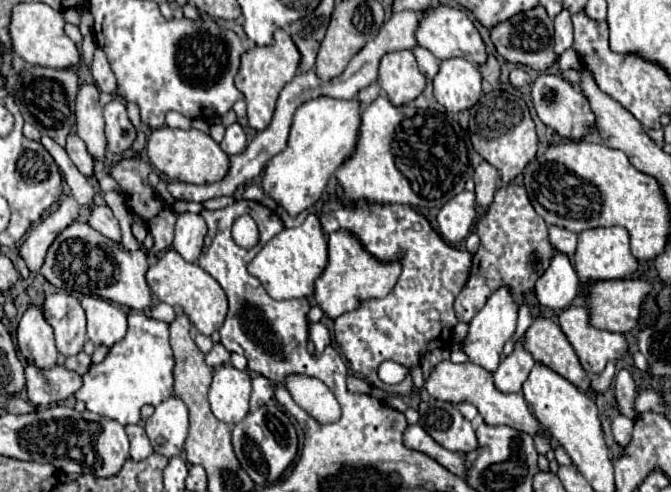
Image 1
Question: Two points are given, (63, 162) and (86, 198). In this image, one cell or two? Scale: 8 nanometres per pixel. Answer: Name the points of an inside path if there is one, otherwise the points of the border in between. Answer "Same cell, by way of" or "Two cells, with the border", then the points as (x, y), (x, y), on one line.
Same cell, by way of (73, 180)

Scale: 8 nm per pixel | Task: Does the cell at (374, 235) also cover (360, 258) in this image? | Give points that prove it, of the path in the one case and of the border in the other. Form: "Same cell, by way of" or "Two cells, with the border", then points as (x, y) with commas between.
Two cells, with the border (330, 233), (337, 230), (349, 230), (350, 233), (355, 234), (359, 238), (362, 245), (375, 258), (382, 261), (401, 261), (402, 267)

